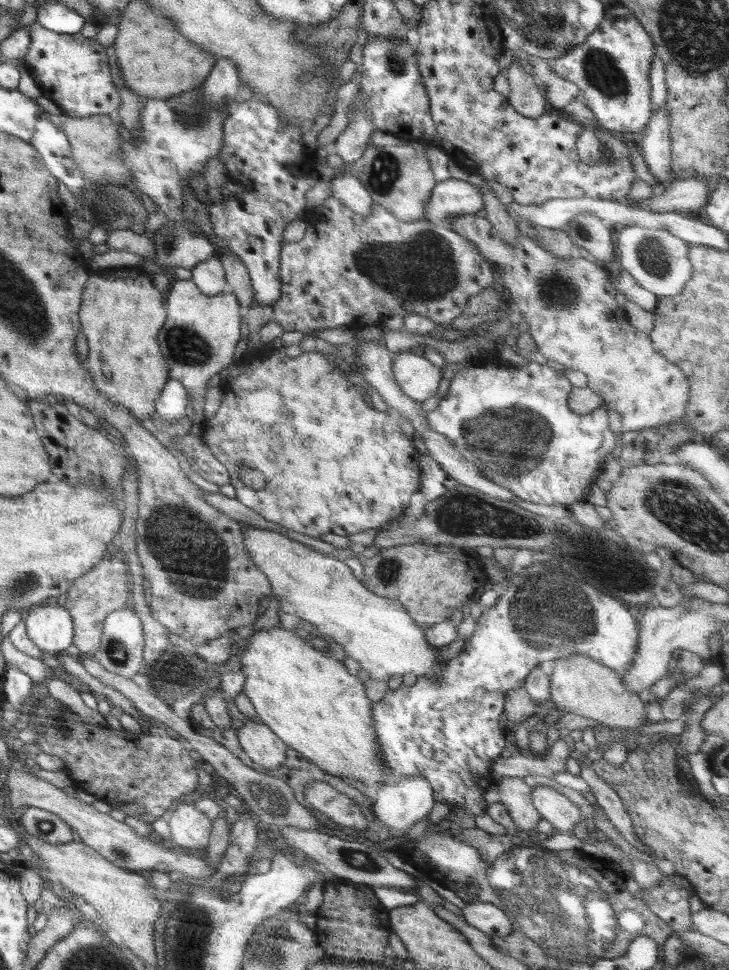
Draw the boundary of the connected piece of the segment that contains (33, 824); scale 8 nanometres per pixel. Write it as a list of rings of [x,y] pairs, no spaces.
[[[26,807],[26,813],[18,819],[20,827],[23,827],[26,832],[30,832],[32,836],[47,841],[48,844],[64,844],[72,840],[72,830],[57,814],[44,812],[38,807]]]

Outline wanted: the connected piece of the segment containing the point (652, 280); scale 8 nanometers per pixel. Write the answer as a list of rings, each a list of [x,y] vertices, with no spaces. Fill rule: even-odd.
[[[628,225],[621,230],[616,238],[615,260],[620,262],[617,269],[624,269],[642,288],[656,293],[659,297],[675,295],[682,292],[686,282],[692,278],[693,266],[688,259],[688,248],[690,248],[690,243],[672,235],[668,229]]]

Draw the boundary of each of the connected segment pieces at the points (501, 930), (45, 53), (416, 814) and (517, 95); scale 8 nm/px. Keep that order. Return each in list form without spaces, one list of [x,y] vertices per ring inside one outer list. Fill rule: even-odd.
[[[475,902],[461,908],[462,918],[470,926],[481,930],[488,936],[508,936],[510,932],[517,928],[511,917],[503,910],[490,902]]]
[[[35,21],[28,27],[30,44],[25,55],[25,63],[37,77],[42,96],[56,103],[64,116],[72,118],[92,115],[114,116],[119,111],[120,101],[118,85],[114,82],[114,74],[108,66],[108,54],[96,39],[81,35],[60,34]]]
[[[412,775],[398,783],[379,787],[372,810],[388,827],[407,830],[427,816],[434,805],[430,781],[424,775]]]
[[[525,63],[511,64],[504,72],[510,83],[509,104],[520,115],[538,118],[546,113],[547,98]]]

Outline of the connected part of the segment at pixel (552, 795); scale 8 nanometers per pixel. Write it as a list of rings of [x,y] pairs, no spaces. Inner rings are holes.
[[[540,785],[533,788],[532,803],[541,818],[545,818],[555,829],[564,833],[569,833],[573,825],[584,820],[578,807],[555,788]]]

